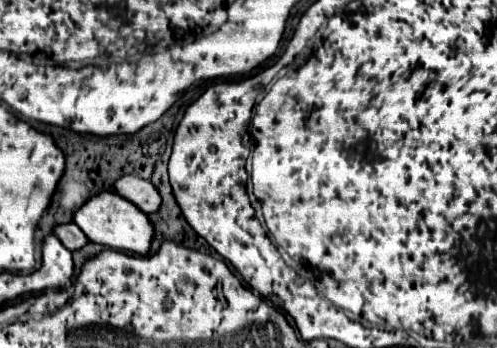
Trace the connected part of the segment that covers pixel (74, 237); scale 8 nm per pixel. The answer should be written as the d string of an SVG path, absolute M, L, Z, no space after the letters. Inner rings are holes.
M67 223L67 225L55 227L55 235L71 251L77 251L77 249L81 249L81 247L85 247L89 243L87 235L83 235L83 231L75 223Z

